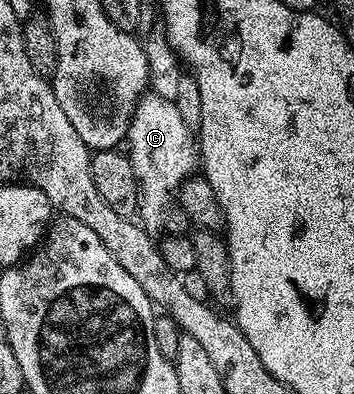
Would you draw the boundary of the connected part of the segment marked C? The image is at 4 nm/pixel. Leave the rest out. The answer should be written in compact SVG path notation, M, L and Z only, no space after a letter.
M151 93L141 95L128 122L126 154L134 169L138 192L138 219L145 231L155 233L164 223L168 202L198 167L198 139L182 121L176 100Z

